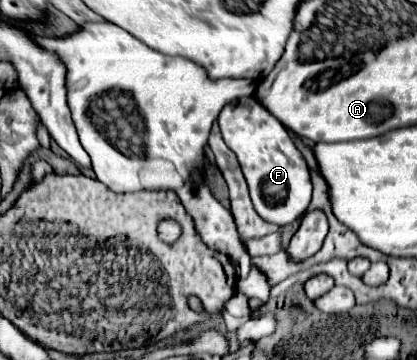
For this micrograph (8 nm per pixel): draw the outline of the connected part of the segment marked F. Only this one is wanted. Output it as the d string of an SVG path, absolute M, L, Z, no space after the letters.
M241 97L235 103L227 103L217 117L223 141L237 155L243 175L249 185L249 195L255 211L267 223L279 227L299 219L311 201L309 167L299 149L289 139L287 129L267 115L253 97Z

